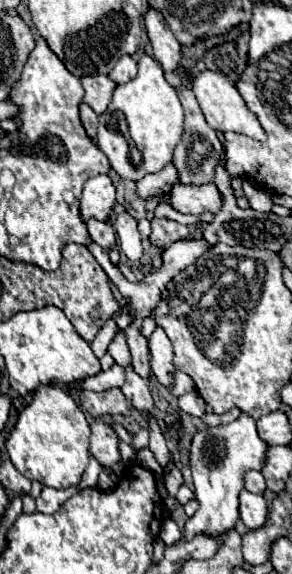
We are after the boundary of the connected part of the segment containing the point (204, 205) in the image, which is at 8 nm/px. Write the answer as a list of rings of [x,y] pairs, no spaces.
[[[214,183],[200,185],[200,187],[184,187],[174,185],[170,189],[170,201],[174,209],[188,213],[188,215],[202,215],[202,213],[218,213],[222,209],[222,195]]]

